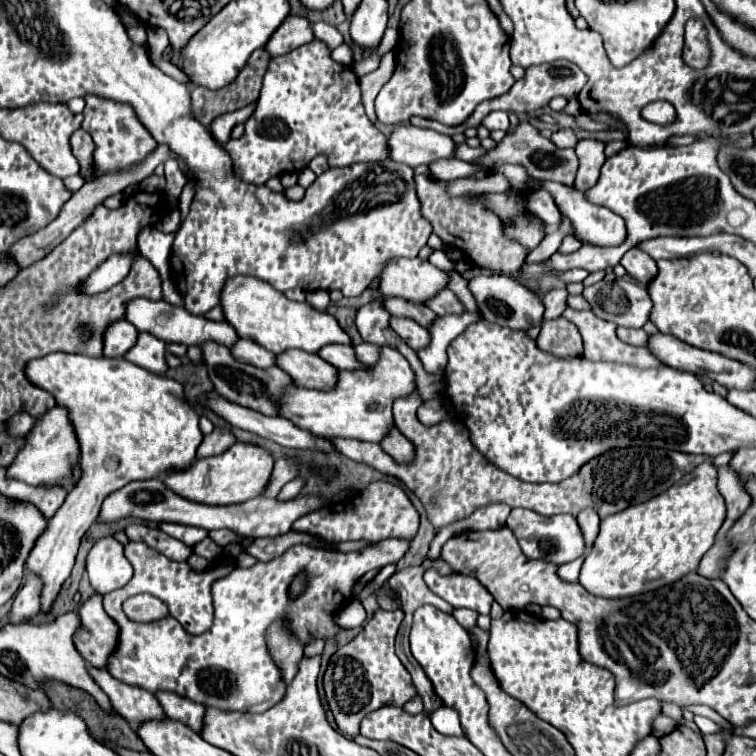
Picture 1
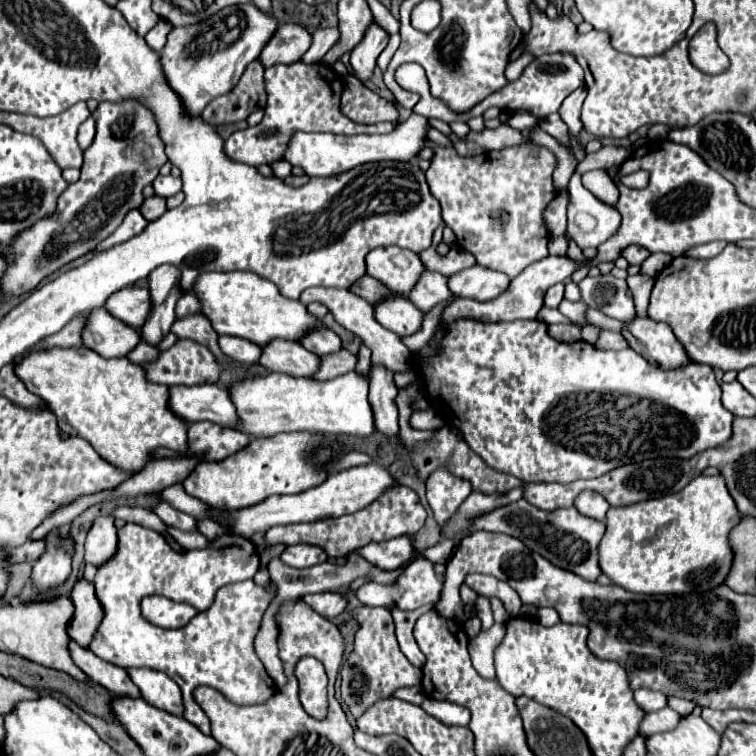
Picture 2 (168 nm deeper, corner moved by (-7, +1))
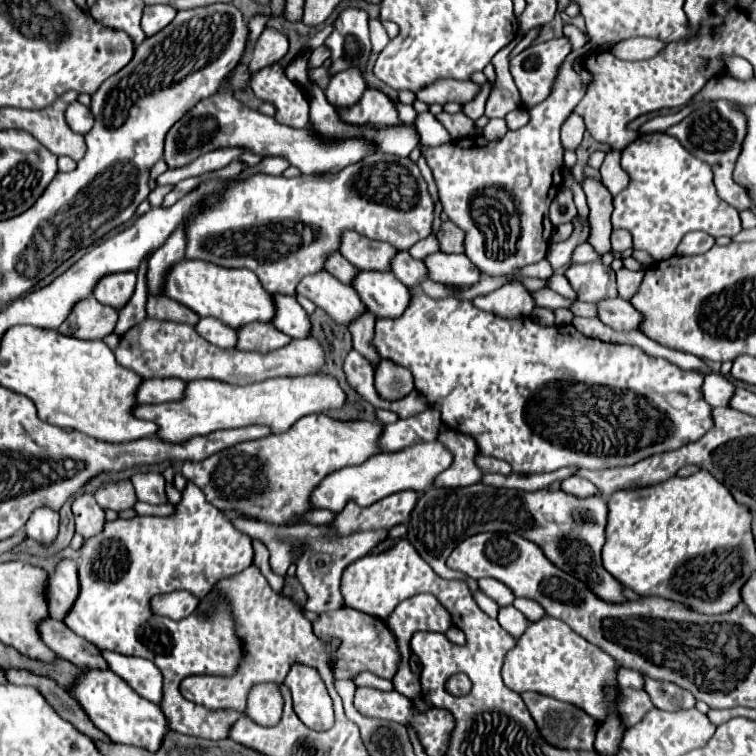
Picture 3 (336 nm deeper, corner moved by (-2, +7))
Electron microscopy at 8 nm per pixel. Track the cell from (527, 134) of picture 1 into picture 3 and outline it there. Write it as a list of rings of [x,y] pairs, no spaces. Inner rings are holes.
[[[438,113],[436,119],[446,127],[446,131],[452,135],[454,141],[460,141],[464,137],[470,137],[476,133],[476,127],[474,127],[474,121],[468,119],[466,115],[462,113]]]

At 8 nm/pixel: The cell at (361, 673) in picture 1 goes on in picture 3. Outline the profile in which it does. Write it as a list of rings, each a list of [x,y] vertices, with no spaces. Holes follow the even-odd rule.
[[[340,607],[336,611],[320,613],[318,619],[312,623],[312,629],[314,629],[314,625],[318,625],[316,635],[322,641],[332,641],[332,639],[340,641],[338,649],[330,657],[330,665],[332,665],[336,679],[352,679],[352,675],[356,675],[360,671],[370,671],[382,679],[394,677],[400,655],[398,655],[396,641],[382,619],[366,615],[366,613],[350,609],[350,607]]]

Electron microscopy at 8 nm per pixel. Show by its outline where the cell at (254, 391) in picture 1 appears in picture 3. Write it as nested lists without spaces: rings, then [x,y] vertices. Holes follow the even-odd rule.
[[[148,295],[146,315],[152,319],[178,321],[178,323],[188,323],[188,325],[198,323],[198,315],[194,311],[190,311],[182,303],[170,299],[170,297],[164,297],[164,295]]]

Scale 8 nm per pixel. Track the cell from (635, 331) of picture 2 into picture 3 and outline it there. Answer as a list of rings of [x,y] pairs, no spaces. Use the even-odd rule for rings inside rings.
[[[622,297],[602,299],[602,303],[596,303],[596,307],[598,319],[616,331],[638,329],[642,323],[642,315],[630,305],[630,301],[624,301]]]

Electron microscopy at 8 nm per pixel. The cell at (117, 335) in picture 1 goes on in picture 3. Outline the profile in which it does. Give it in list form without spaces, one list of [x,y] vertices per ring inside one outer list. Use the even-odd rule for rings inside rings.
[[[86,297],[72,307],[58,331],[76,339],[104,339],[114,331],[116,319],[118,311],[98,303],[94,297]]]

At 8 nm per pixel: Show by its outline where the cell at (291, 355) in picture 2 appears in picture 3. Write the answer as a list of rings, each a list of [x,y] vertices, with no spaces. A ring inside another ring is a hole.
[[[250,323],[250,327],[242,327],[242,331],[236,331],[236,335],[236,349],[240,351],[268,353],[290,343],[290,337],[282,335],[282,331],[278,331],[272,323]]]

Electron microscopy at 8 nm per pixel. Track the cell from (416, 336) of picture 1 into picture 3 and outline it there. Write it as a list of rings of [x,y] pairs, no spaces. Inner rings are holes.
[[[358,271],[352,287],[376,317],[396,319],[410,303],[408,287],[388,271]]]

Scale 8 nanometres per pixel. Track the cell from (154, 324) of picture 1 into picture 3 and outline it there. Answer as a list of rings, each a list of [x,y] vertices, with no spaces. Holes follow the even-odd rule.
[[[112,273],[108,277],[102,277],[94,287],[94,299],[98,299],[102,305],[110,305],[114,309],[122,309],[130,295],[134,293],[136,285],[136,273]]]

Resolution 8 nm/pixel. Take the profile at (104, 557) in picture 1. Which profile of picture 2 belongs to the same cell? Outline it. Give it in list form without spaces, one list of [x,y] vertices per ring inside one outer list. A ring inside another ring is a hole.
[[[113,517],[95,519],[85,541],[85,563],[91,563],[93,567],[105,565],[115,555],[117,545],[119,537],[117,527],[113,525]]]

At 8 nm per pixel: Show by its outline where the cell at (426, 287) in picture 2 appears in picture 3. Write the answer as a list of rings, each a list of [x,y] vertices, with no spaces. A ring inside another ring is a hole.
[[[396,251],[394,263],[390,263],[390,271],[406,285],[418,285],[422,279],[426,279],[426,267],[422,261],[414,259],[408,251]]]

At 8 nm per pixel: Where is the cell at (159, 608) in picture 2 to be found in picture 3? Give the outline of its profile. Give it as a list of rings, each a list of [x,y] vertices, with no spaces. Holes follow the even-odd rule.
[[[174,591],[174,593],[154,597],[152,603],[154,603],[152,609],[156,615],[164,615],[174,621],[180,621],[190,617],[196,611],[196,607],[200,605],[200,599],[194,597],[190,591]]]

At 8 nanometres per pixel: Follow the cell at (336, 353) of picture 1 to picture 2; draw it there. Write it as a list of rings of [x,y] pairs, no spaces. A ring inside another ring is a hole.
[[[325,327],[315,329],[313,333],[305,335],[303,341],[301,341],[301,345],[303,345],[307,351],[319,355],[319,357],[323,357],[323,355],[331,355],[331,353],[337,353],[337,351],[343,347],[339,335],[333,333],[331,329],[325,329]]]

